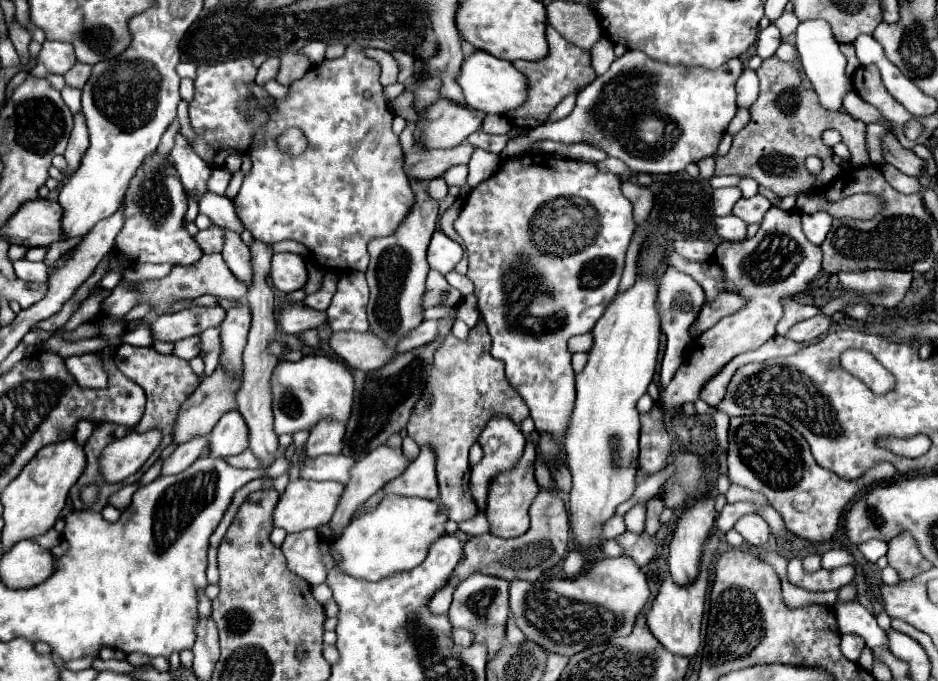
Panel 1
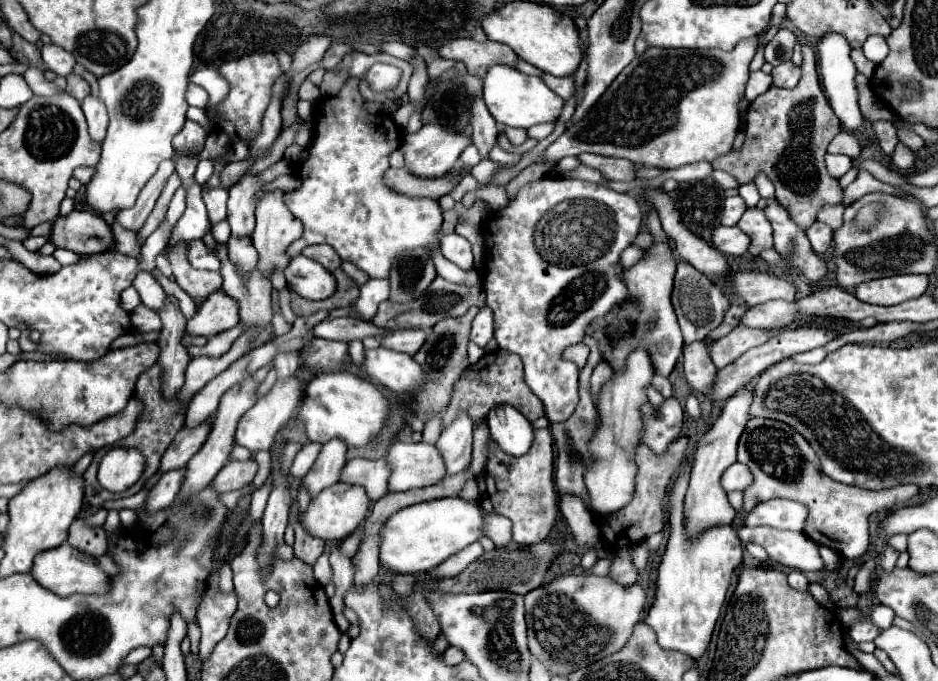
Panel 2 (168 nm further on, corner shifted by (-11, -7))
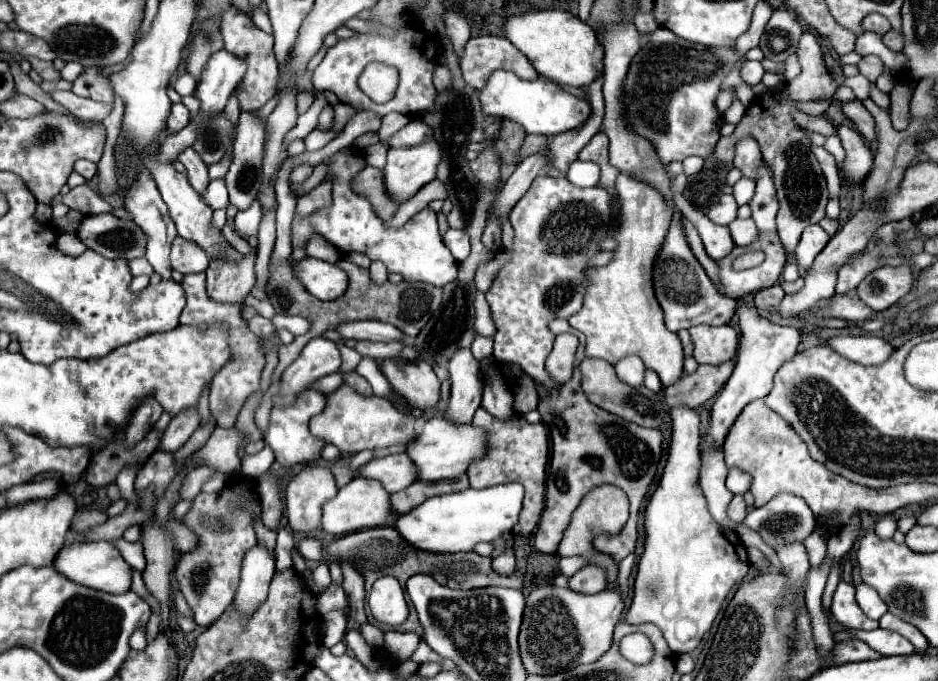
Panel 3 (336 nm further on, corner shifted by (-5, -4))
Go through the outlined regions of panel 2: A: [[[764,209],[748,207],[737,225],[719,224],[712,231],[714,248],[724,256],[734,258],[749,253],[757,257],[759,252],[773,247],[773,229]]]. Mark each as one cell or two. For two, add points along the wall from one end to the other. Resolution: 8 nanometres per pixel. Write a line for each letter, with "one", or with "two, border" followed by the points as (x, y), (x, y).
A: two, border (736, 225), (750, 239), (748, 252)

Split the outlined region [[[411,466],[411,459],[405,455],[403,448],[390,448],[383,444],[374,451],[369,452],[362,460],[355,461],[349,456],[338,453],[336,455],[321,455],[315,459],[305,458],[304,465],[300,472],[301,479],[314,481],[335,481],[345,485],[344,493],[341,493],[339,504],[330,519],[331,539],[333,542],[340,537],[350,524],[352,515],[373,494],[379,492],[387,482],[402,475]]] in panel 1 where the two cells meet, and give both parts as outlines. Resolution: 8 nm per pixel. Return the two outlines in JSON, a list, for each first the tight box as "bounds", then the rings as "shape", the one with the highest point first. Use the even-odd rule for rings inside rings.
[{"bounds":[330,444,411,542],"shape":[[[388,444],[375,448],[374,451],[369,452],[362,460],[356,461],[356,464],[351,468],[351,479],[348,485],[345,485],[344,493],[341,493],[339,504],[332,519],[330,519],[330,542],[337,540],[343,534],[351,522],[352,515],[355,514],[361,505],[366,503],[373,494],[379,492],[387,482],[402,475],[410,466],[411,459],[405,455],[403,448],[390,448]]]},{"bounds":[300,454,356,485],"shape":[[[344,454],[321,455],[315,459],[305,458],[300,472],[301,479],[314,481],[335,481],[348,485],[351,468],[356,461]]]}]

